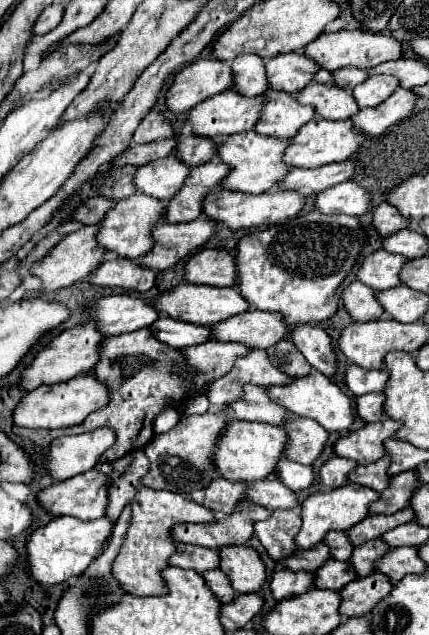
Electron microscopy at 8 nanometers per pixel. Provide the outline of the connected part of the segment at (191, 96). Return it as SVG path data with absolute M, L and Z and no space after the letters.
M203 57L183 67L167 93L167 109L177 115L193 109L197 103L229 89L233 85L233 71L229 61Z

